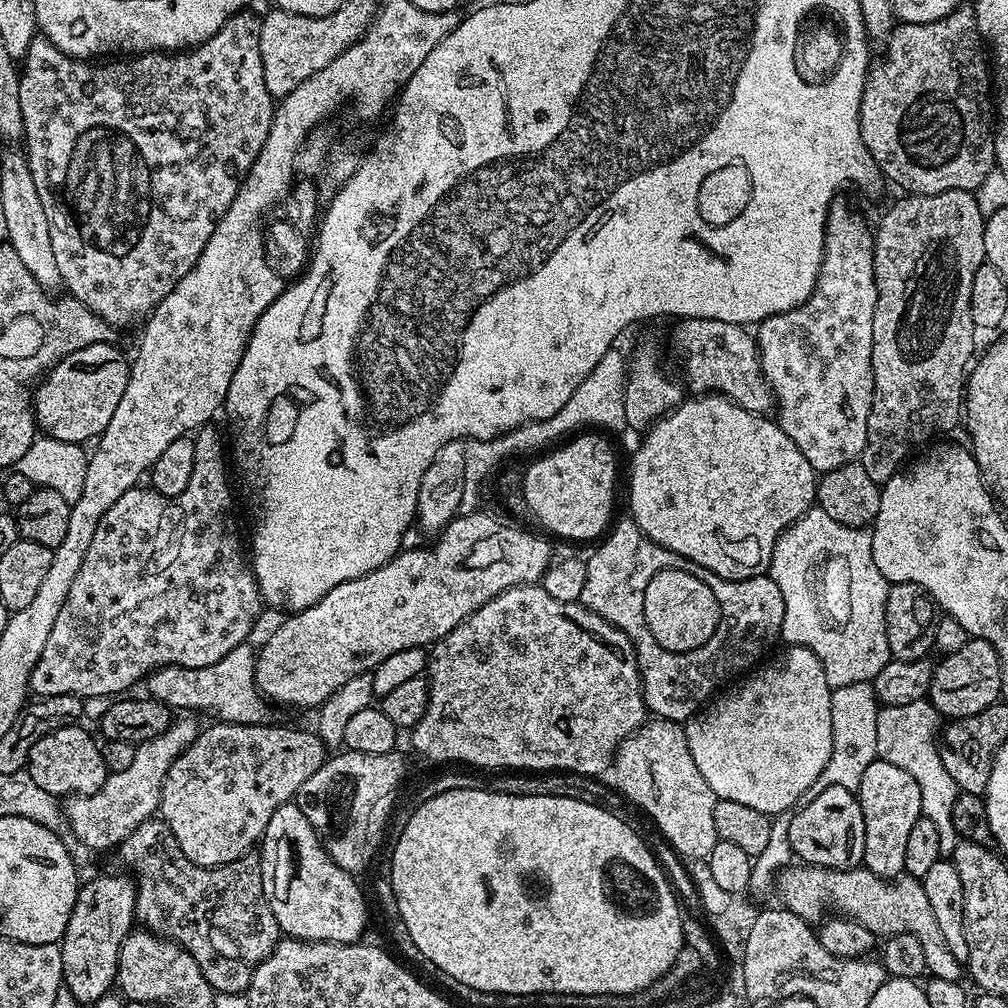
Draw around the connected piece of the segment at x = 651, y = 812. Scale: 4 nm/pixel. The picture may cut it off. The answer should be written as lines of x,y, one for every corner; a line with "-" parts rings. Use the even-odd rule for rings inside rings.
649,719
629,732
614,752
616,766
615,787
641,813
648,812
647,819
659,828
673,850
689,861
703,860
714,850
718,839
714,830
714,806
717,797
706,786
702,770
690,756
686,734
679,723

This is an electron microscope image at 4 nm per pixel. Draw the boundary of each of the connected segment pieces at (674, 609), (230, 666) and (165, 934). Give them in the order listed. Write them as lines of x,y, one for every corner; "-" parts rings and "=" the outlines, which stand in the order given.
664,572
654,574
654,577
650,578
643,598
643,614
646,615
650,632
660,646
676,654
686,653
704,645
707,638
713,636
720,621
720,603
714,597
712,588
676,588
669,575
=
247,643
239,644
226,658
201,668
157,668
147,677
147,695
159,699
174,710
193,708
196,712
209,712
225,724
259,724
265,719
265,697
256,686
254,652
=
163,818
143,820
119,844
119,852
133,872
135,919
153,936
189,952
213,992
247,993
254,970
282,939
268,905
266,876
260,873
259,858
245,854
229,864
203,868
186,858

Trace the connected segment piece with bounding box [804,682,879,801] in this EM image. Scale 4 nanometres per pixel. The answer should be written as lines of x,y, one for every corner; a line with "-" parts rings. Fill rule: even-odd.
857,682
850,686
842,686
832,690
830,698
830,726
832,727
832,749
830,762
814,778
810,790
806,790
804,800
818,798
822,790
830,790
830,786
842,786
842,790
859,793
862,774
866,774
866,766
877,759
877,723
878,702
867,683

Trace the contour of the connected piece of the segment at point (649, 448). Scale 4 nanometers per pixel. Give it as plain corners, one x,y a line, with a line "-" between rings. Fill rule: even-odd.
704,394
699,398
688,399
692,400
686,401
685,399
651,427
651,430
644,436
646,437
644,445
632,456
631,519
640,524
645,535
664,544
669,551
675,552
676,550
680,555
693,560
699,569
706,568
727,581
745,580
751,576
767,573
772,562
772,551
781,532
799,520
809,508
816,504
817,469
810,466
802,450
794,446
792,439
780,429
775,419
767,420
769,418
767,415
751,412
748,408
733,404
731,400
719,394

